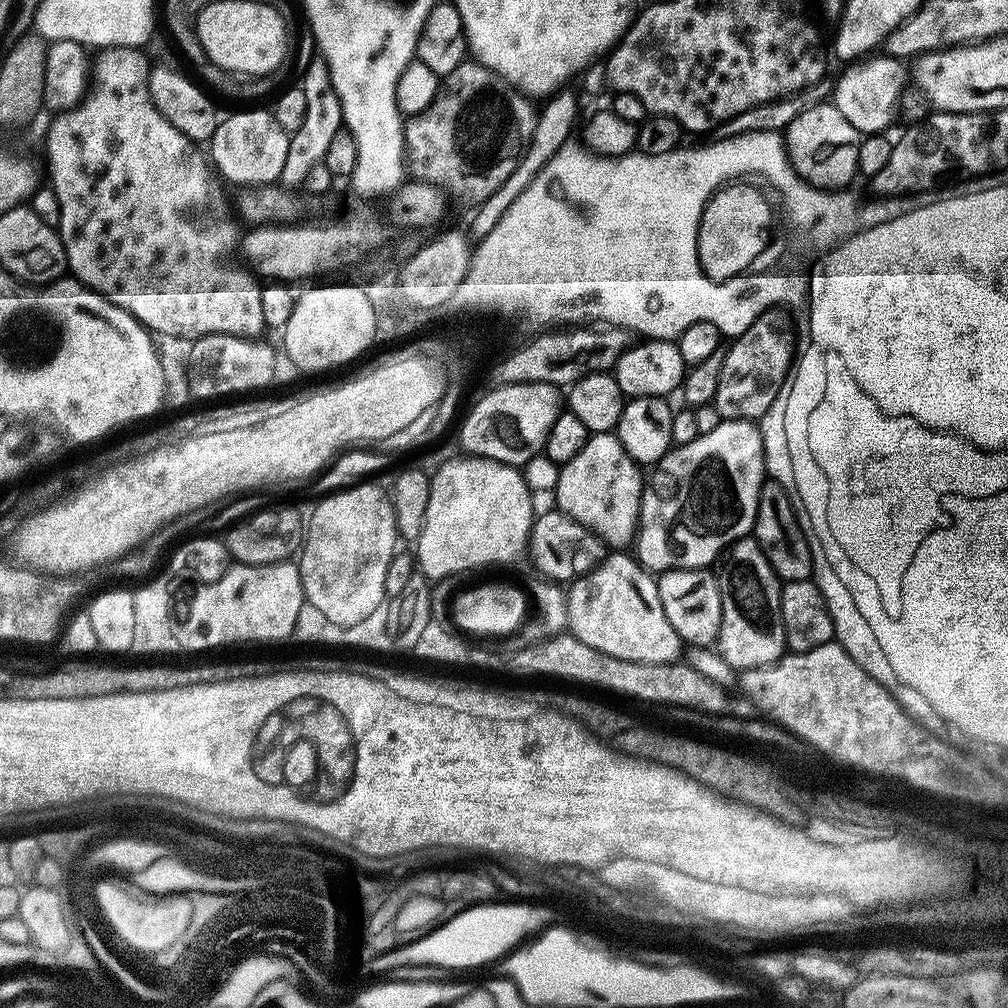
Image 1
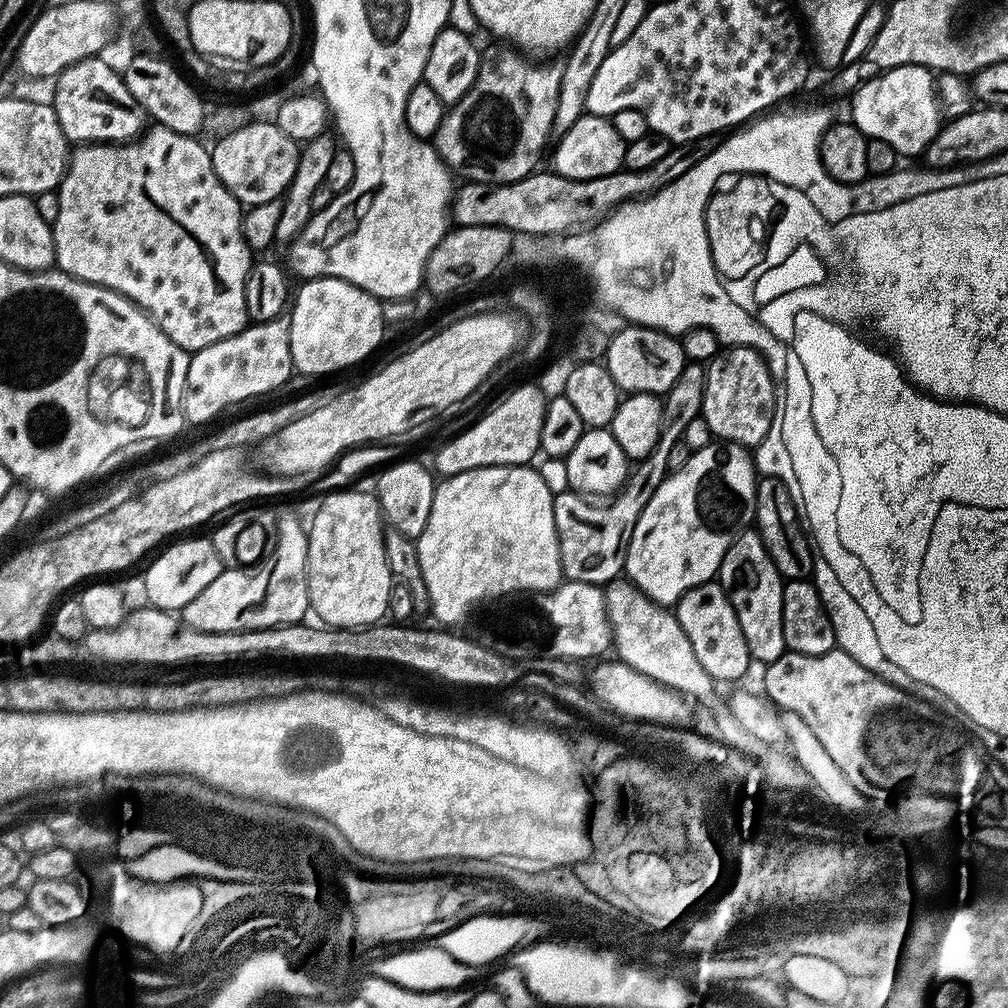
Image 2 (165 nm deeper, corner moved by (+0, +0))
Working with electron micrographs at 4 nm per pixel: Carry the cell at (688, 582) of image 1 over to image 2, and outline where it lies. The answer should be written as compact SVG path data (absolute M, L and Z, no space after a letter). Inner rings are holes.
M719 583L699 584L686 590L686 594L682 594L680 601L674 605L674 613L694 648L702 669L713 680L740 680L747 674L748 664L750 665L748 647L742 638L734 606L728 601L727 591Z

